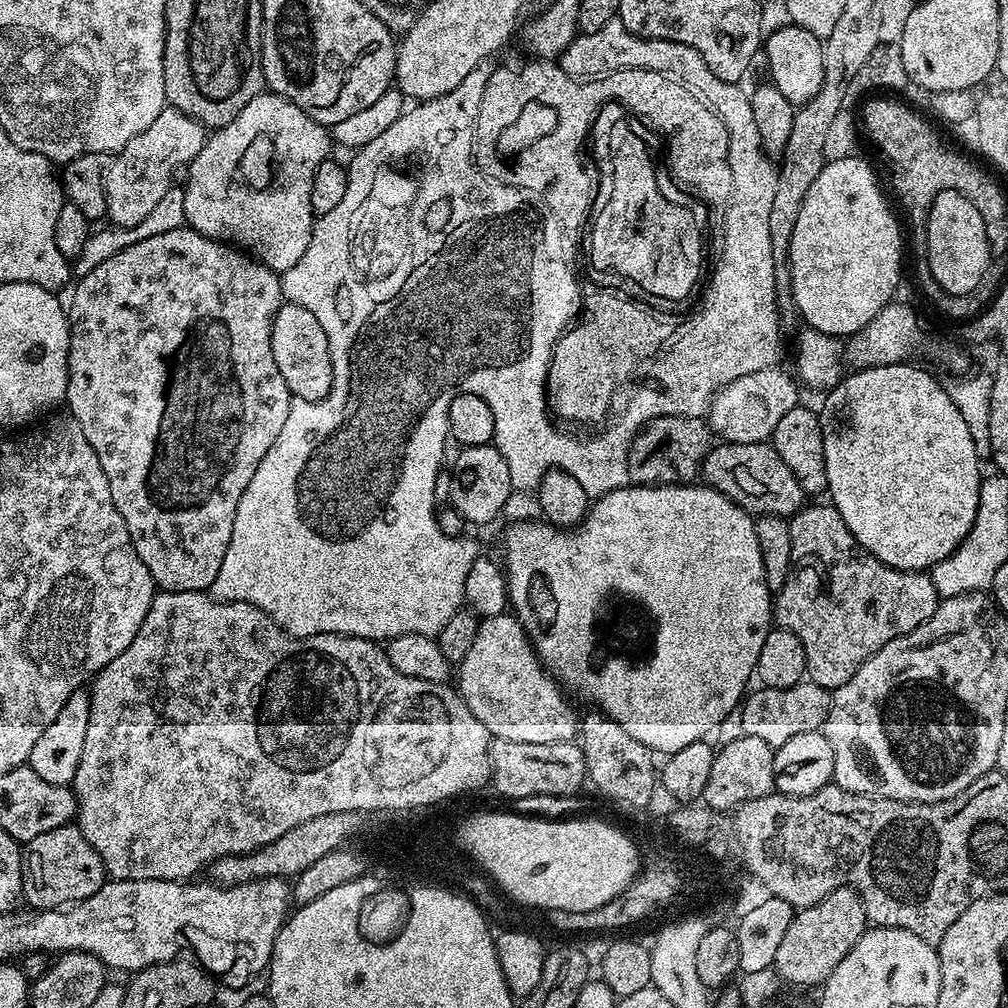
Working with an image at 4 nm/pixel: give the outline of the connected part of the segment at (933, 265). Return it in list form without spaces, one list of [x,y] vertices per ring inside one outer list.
[[[942,190],[938,198],[928,207],[928,272],[931,283],[942,286],[950,294],[970,294],[978,285],[985,283],[988,267],[994,263],[990,250],[990,242],[986,238],[986,222],[982,222],[982,214],[978,214],[978,206],[970,202],[958,190]]]

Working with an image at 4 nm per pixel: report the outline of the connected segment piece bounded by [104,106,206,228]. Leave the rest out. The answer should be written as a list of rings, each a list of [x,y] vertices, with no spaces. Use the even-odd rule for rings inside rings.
[[[166,106],[142,134],[130,138],[130,142],[111,157],[104,174],[107,219],[117,228],[138,226],[174,184],[172,175],[176,168],[183,169],[191,164],[198,150],[202,150],[205,139],[204,125],[176,108]]]

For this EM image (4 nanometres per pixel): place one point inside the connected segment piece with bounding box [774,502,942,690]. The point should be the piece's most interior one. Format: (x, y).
(843, 604)

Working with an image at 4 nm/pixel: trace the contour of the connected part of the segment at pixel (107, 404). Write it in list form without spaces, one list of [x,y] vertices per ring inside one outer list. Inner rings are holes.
[[[183,226],[178,229],[168,230],[164,234],[156,234],[154,237],[143,238],[142,241],[134,242],[133,245],[126,246],[124,250],[118,251],[113,257],[101,262],[89,273],[79,277],[75,281],[72,292],[72,305],[67,305],[68,314],[68,394],[66,397],[67,411],[82,426],[82,434],[86,434],[86,442],[94,446],[94,454],[98,454],[98,462],[102,462],[102,474],[106,474],[106,482],[110,482],[110,498],[114,498],[114,506],[118,506],[118,514],[122,514],[122,522],[126,522],[126,530],[130,534],[130,542],[142,558],[146,570],[150,570],[152,580],[156,583],[157,589],[165,592],[208,592],[212,587],[214,578],[218,578],[218,570],[222,570],[222,558],[226,558],[226,546],[230,546],[230,538],[234,534],[234,518],[238,510],[238,502],[250,486],[250,478],[254,478],[254,470],[258,470],[258,462],[266,458],[266,450],[274,446],[274,438],[282,431],[282,426],[286,422],[286,414],[290,414],[290,406],[293,402],[292,391],[286,386],[286,378],[282,378],[282,370],[278,370],[278,362],[274,362],[274,350],[272,349],[272,327],[274,318],[278,314],[282,303],[282,293],[280,291],[281,273],[270,270],[260,260],[253,258],[249,253],[230,244],[219,240],[211,240],[202,234],[198,234],[194,229]]]

